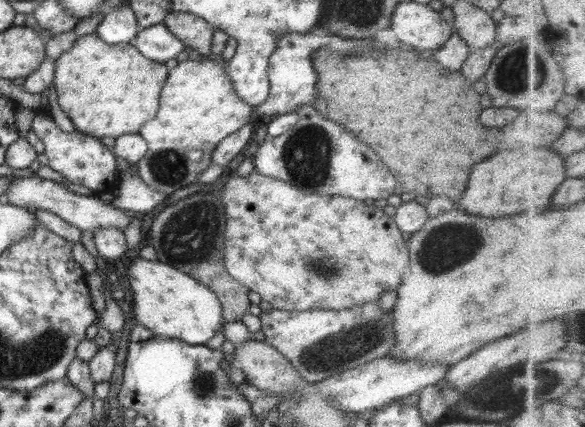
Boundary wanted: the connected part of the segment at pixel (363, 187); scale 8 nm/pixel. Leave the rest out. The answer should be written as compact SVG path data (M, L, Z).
M299 106L297 124L274 138L268 138L255 153L252 164L257 173L282 180L301 192L344 196L355 200L385 200L400 191L395 176L379 156L357 136L327 120L315 107Z

